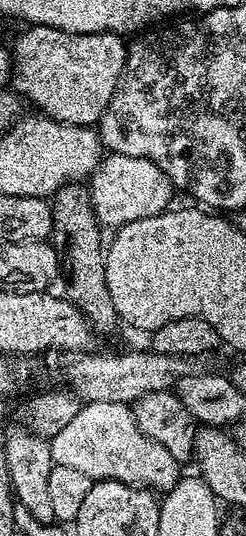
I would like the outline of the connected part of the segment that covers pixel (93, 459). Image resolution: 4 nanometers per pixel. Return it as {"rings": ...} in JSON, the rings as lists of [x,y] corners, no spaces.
{"rings":[[[97,401],[83,403],[77,417],[54,435],[51,440],[51,461],[54,466],[65,469],[77,469],[93,481],[116,479],[130,487],[142,487],[156,493],[166,493],[173,489],[181,478],[180,460],[157,445],[137,428],[132,408],[125,403]]]}

